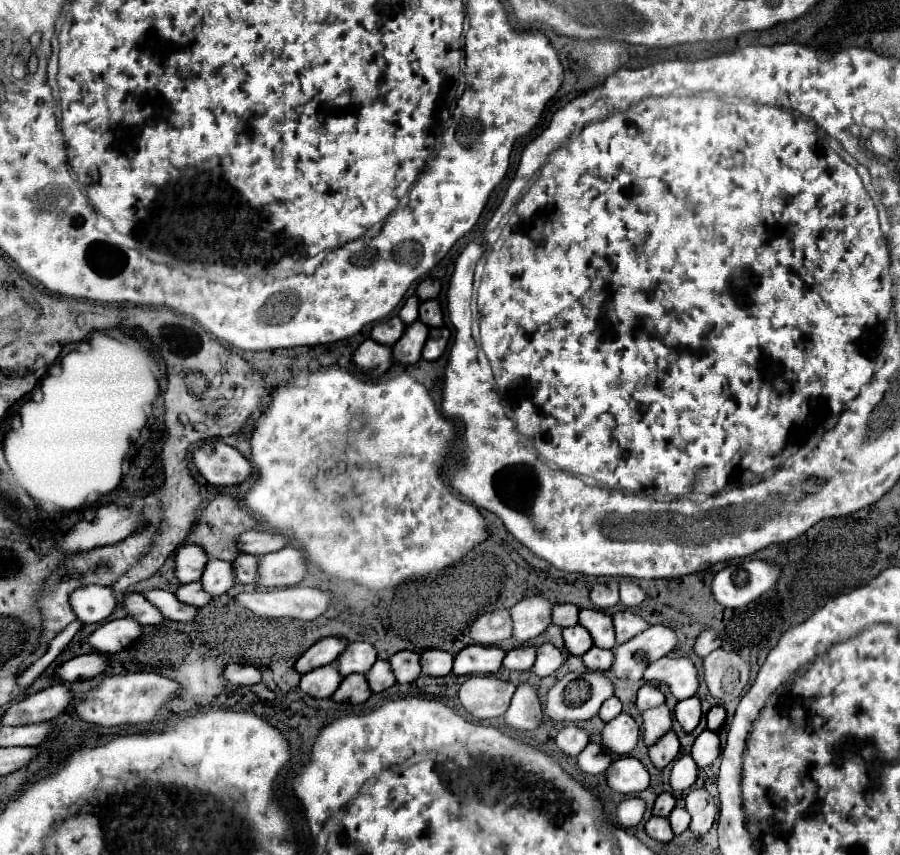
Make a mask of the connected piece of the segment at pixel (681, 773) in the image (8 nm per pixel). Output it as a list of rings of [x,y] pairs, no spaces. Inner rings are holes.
[[[682,755],[672,767],[670,785],[674,791],[686,791],[694,785],[696,775],[698,775],[698,765],[694,763],[692,755]]]

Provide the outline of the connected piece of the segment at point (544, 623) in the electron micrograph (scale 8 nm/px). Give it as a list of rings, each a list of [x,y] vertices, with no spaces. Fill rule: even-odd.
[[[532,595],[524,597],[520,603],[516,603],[510,613],[512,613],[512,623],[514,623],[514,639],[520,643],[526,643],[540,633],[548,629],[552,623],[552,607],[554,603],[548,601],[546,597]]]

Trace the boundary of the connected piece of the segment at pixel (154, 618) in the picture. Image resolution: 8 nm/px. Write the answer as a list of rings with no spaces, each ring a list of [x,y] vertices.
[[[140,593],[126,595],[126,609],[128,615],[140,621],[142,625],[162,625],[166,621],[164,615],[152,603],[148,603],[148,599],[142,597]]]

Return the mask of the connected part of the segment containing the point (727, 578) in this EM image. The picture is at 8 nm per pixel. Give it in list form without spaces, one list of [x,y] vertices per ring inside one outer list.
[[[760,559],[728,565],[716,573],[712,581],[712,593],[720,605],[738,609],[752,603],[772,585],[776,585],[778,575],[778,567],[772,567]]]

